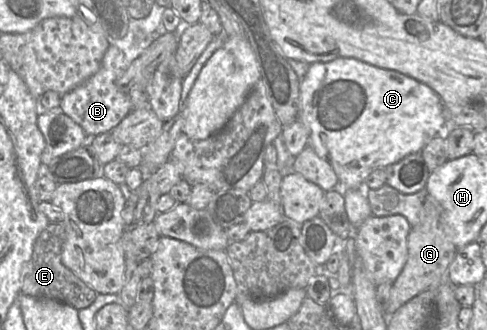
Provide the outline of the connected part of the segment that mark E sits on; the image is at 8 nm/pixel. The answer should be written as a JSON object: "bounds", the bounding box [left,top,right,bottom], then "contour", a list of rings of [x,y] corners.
{"bounds":[21,222,97,310],"contour":[[[49,222],[41,231],[34,242],[32,256],[22,270],[21,293],[32,297],[53,299],[77,310],[83,309],[93,303],[97,293],[62,263],[64,240],[65,228],[62,223]]]}

